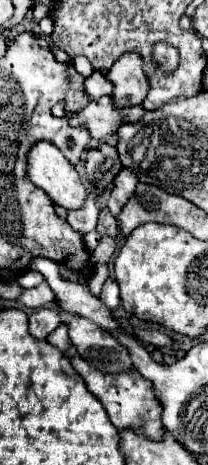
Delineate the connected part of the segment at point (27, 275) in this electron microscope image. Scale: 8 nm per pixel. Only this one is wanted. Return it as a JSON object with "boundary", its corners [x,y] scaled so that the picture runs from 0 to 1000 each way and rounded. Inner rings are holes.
{"boundary":[[[130,581],[115,589],[101,589],[82,606],[106,619],[144,622],[192,611],[207,602],[212,596],[188,585]]]}

